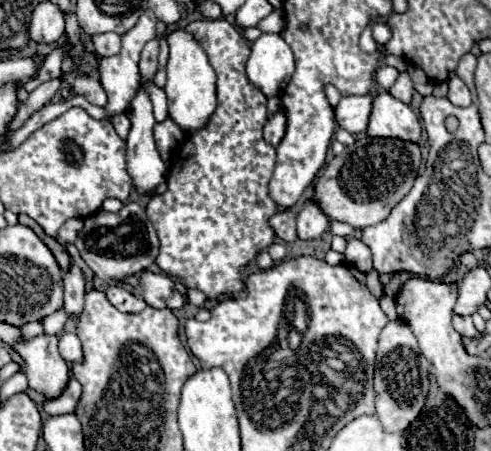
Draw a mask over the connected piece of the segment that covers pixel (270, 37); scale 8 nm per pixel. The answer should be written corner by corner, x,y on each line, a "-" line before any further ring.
261,33
251,45
247,59
247,77
267,97
279,95
295,71
291,47
277,33

